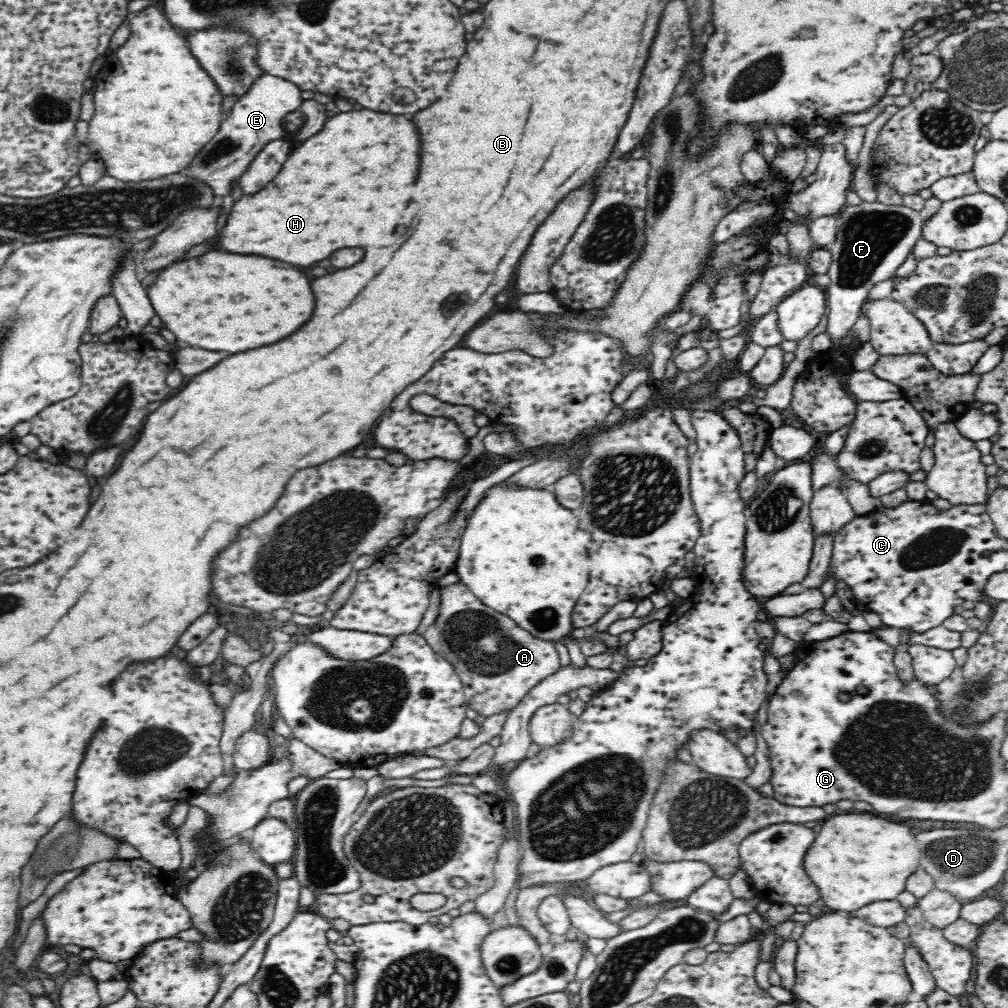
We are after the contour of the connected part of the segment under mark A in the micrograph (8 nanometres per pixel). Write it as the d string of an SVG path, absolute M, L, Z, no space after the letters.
M462 581L447 586L438 584L436 588L440 594L438 616L423 637L441 658L456 669L464 685L469 708L480 716L485 718L500 712L510 712L533 686L560 668L560 656L553 643L536 638L505 614L490 609Z

